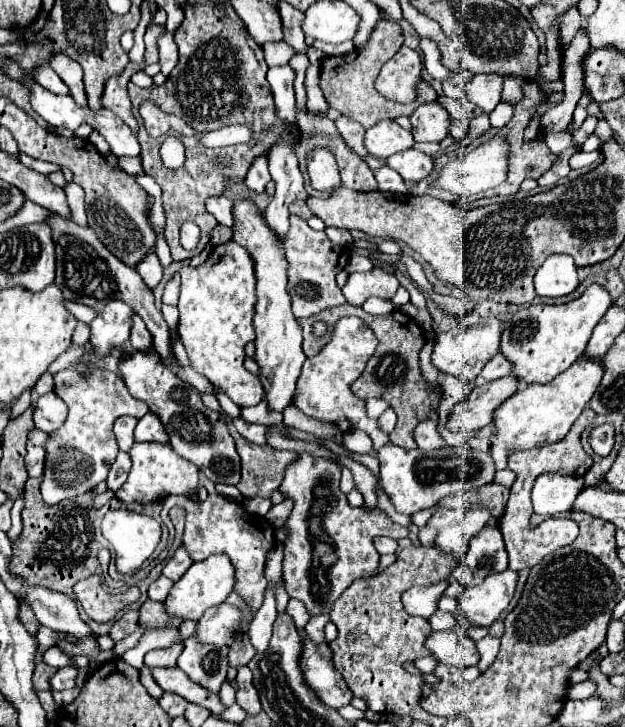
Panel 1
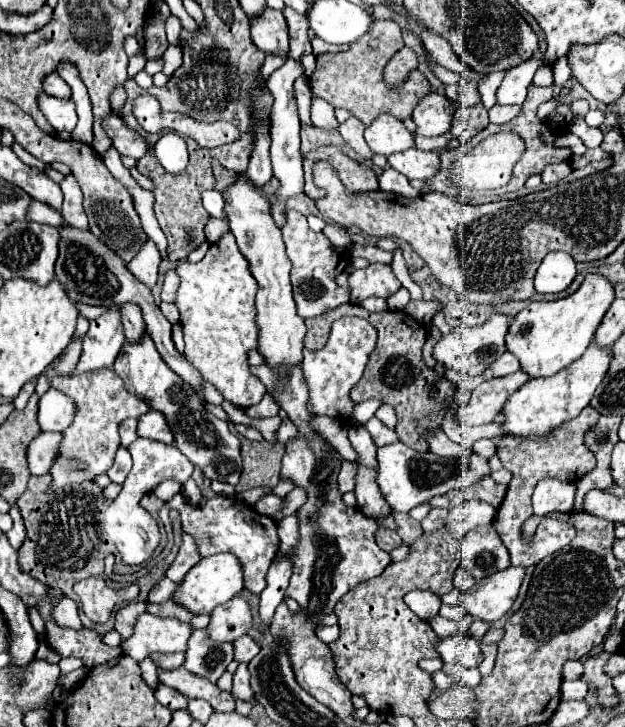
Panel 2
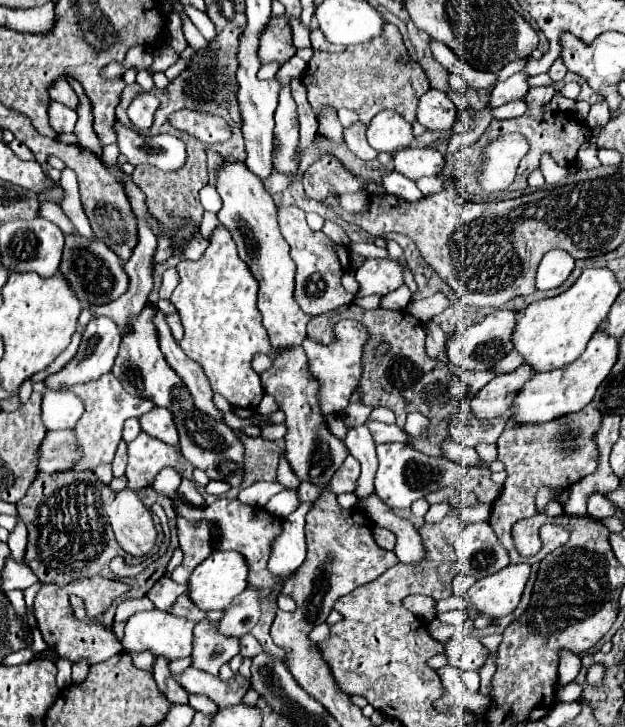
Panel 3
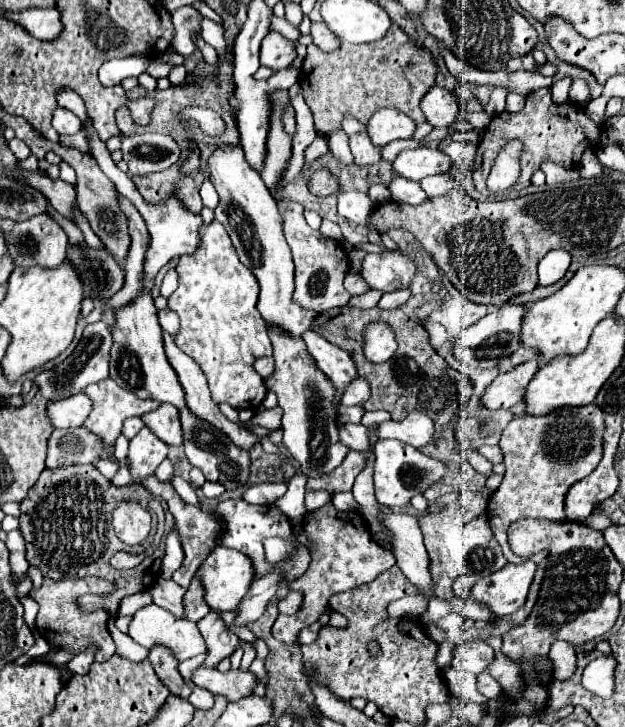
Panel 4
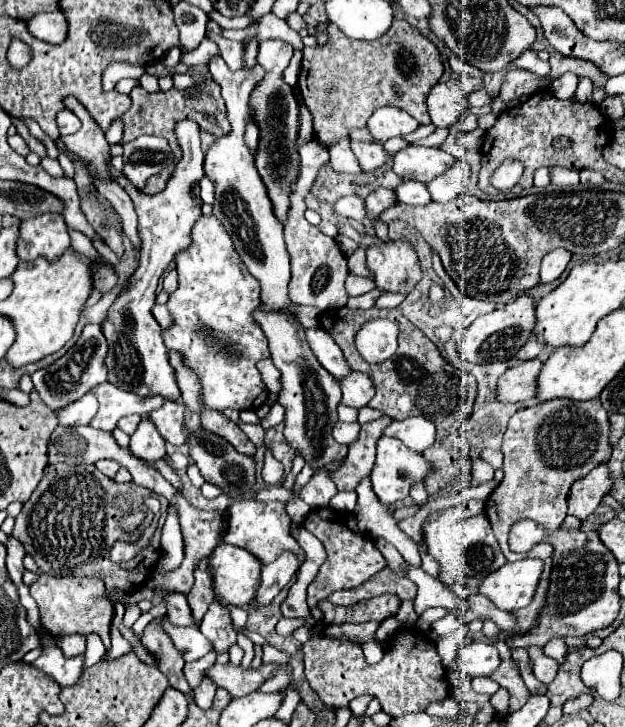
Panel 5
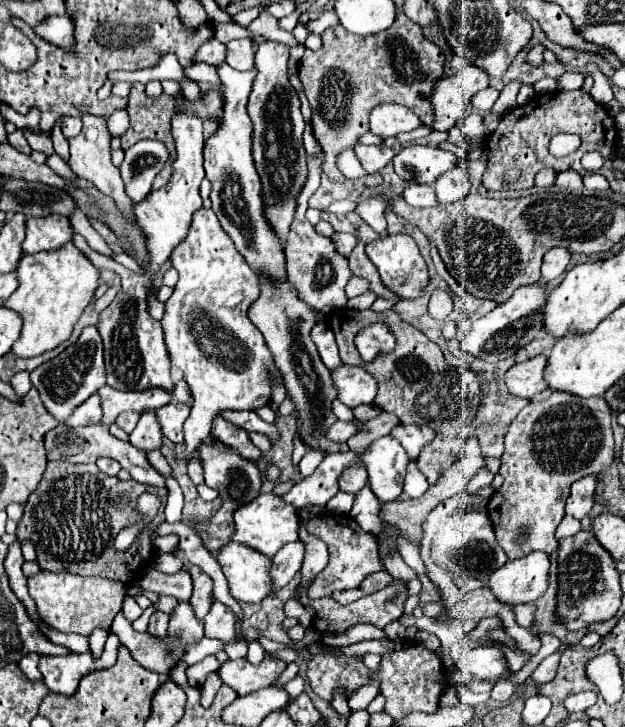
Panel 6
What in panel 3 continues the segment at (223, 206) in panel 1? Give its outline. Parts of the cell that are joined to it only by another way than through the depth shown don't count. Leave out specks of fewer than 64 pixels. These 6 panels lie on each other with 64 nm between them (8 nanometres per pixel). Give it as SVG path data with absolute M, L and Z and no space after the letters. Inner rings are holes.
M206 184L206 186L200 190L200 198L202 198L204 210L208 210L208 212L218 212L218 210L220 210L222 200L220 200L220 196L218 196L218 192L216 192L216 188L214 188L212 184Z

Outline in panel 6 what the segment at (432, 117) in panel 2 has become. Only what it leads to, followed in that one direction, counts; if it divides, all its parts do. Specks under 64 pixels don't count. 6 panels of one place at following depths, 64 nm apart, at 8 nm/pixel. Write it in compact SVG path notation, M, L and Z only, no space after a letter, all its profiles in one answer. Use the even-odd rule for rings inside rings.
M466 64L460 70L454 70L450 78L442 78L436 82L434 94L432 94L432 104L434 104L434 130L448 130L454 126L454 122L466 114L470 108L470 98L488 88L490 76L486 70Z

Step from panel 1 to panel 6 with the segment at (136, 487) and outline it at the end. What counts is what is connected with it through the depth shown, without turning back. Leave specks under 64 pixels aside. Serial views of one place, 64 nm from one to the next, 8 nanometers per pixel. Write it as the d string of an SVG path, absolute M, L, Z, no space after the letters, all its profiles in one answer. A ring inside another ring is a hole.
M144 410L140 414L138 426L130 434L130 442L140 448L140 450L150 450L150 448L160 448L162 444L162 428L158 424L156 412L154 410Z

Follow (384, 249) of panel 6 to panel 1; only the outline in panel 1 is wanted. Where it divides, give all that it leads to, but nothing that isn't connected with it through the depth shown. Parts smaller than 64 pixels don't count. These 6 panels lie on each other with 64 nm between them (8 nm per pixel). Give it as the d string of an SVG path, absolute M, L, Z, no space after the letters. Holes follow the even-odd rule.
M372 268L368 272L350 274L342 292L344 292L348 304L362 306L364 300L370 296L390 300L398 288L400 288L400 282L390 272L386 272L382 268Z

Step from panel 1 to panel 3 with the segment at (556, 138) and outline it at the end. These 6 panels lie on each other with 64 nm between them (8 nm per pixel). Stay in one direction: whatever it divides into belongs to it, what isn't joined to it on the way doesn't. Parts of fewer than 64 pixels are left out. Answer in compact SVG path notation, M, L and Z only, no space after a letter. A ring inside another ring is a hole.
M582 144L578 150L578 160L580 160L581 169L590 170L590 168L596 168L601 163L598 162L597 146L595 144Z

